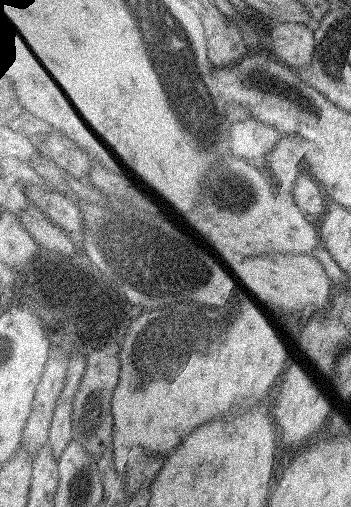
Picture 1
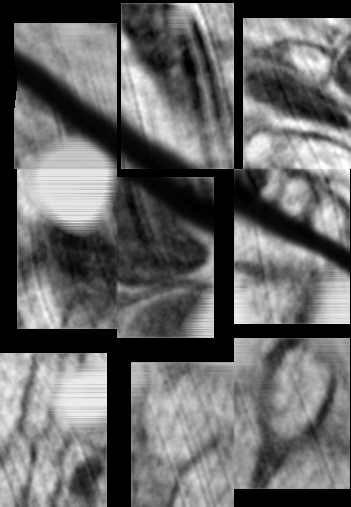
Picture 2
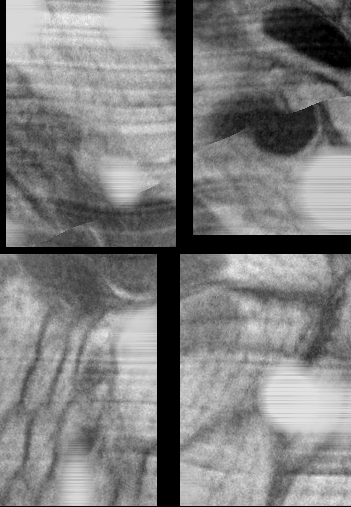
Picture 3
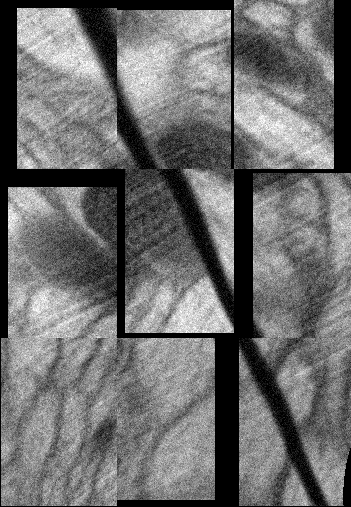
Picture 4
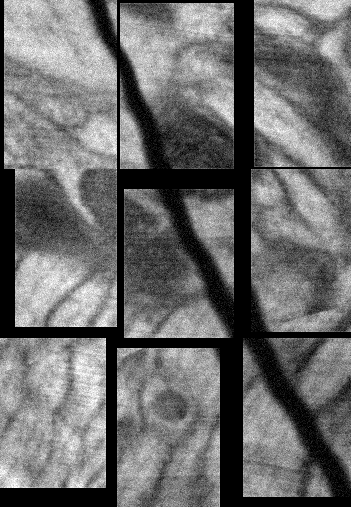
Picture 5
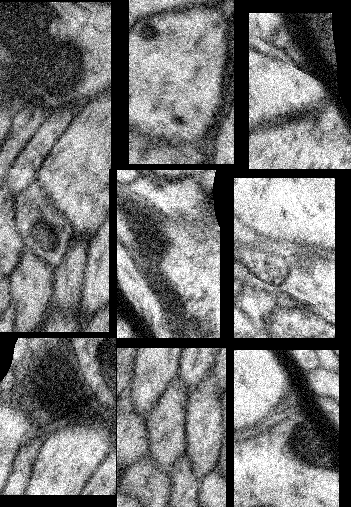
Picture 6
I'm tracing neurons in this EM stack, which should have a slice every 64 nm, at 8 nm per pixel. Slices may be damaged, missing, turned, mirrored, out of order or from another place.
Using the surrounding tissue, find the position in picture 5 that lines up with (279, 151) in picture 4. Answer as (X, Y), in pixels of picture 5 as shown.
(290, 158)

